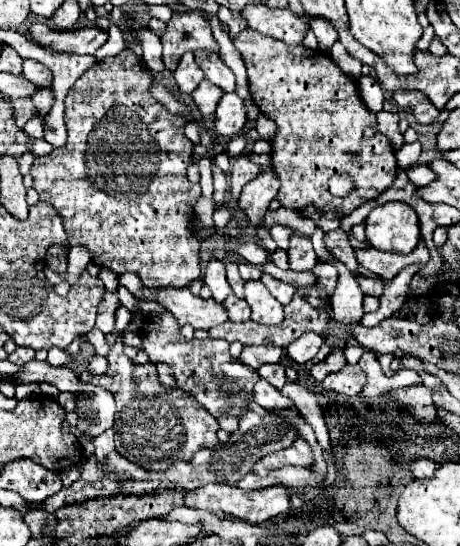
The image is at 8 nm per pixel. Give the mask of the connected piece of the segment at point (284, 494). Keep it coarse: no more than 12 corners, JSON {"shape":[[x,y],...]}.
{"shape":[[203,485],[185,495],[187,507],[223,511],[247,523],[289,509],[289,491],[243,491]]}

